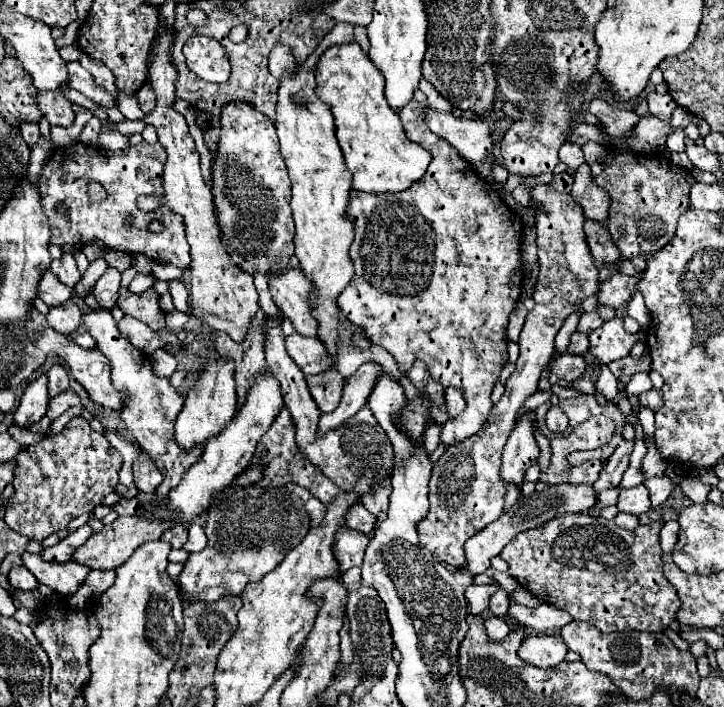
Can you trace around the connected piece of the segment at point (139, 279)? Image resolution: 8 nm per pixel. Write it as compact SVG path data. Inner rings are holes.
M137 273L137 275L135 275L135 279L129 283L129 289L131 289L133 293L143 293L143 291L151 289L155 281L157 281L157 277L155 277L153 273L149 273L149 275Z

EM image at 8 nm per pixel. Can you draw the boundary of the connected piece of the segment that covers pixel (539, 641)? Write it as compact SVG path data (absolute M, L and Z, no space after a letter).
M537 635L537 637L527 637L523 639L521 647L517 649L517 655L539 669L549 669L555 667L557 663L561 663L565 659L567 647L563 645L561 637L553 637L553 635Z

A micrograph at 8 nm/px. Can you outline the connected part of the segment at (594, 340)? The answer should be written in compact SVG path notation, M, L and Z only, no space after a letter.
M613 317L611 321L603 323L601 329L589 333L589 351L601 363L611 363L613 359L627 357L631 347L639 341L639 335L631 335L623 329L623 319Z

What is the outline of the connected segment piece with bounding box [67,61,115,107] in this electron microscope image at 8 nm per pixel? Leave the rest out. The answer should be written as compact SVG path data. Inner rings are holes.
M69 61L67 63L67 73L69 73L69 85L73 89L81 91L85 97L93 99L101 107L115 107L113 99L101 87L95 85L91 73L87 69L83 69L79 61Z

